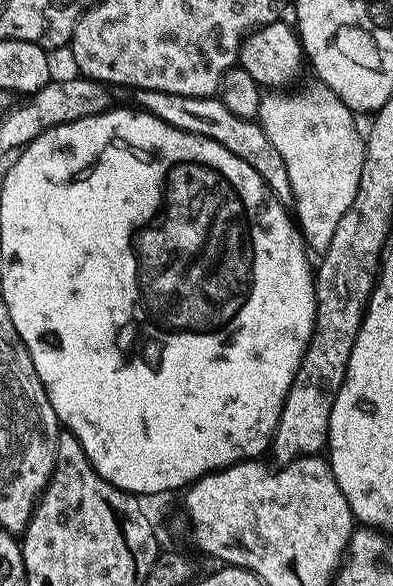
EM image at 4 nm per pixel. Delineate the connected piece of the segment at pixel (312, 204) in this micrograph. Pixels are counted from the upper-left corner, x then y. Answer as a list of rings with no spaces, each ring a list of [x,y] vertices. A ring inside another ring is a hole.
[[[268,92],[261,97],[258,121],[266,136],[270,136],[270,144],[274,144],[282,160],[286,160],[286,173],[290,175],[290,184],[295,194],[294,208],[298,210],[298,224],[307,249],[323,252],[330,248],[330,240],[334,240],[334,228],[338,228],[338,220],[342,220],[350,204],[354,204],[358,180],[362,176],[366,142],[362,134],[356,131],[353,111],[339,98],[328,96],[325,102],[315,102],[312,98],[286,98],[278,94],[281,93]]]

